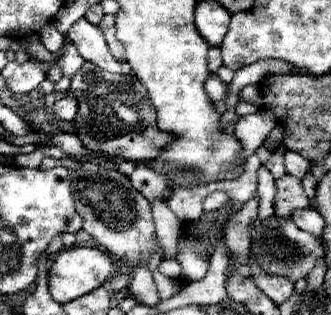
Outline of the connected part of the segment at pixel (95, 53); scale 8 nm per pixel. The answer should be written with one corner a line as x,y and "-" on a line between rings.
79,18
67,32
67,38
77,46
79,54
93,62
95,66
109,70
109,72
117,72
117,74
131,74
129,64
121,64
117,62
107,44
105,44
105,36
103,30
95,24
91,24
87,18

